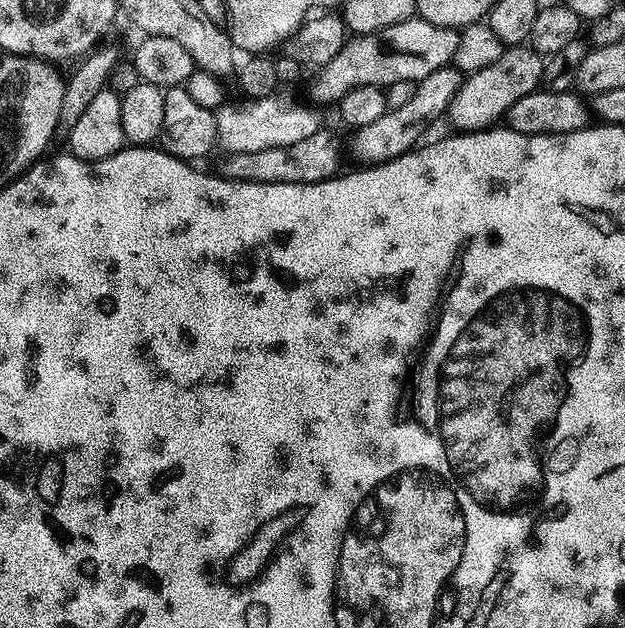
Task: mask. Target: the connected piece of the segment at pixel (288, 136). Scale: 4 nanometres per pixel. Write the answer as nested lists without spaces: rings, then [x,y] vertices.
[[[282,95],[262,97],[259,101],[243,99],[240,102],[240,105],[224,103],[214,110],[218,144],[224,145],[228,154],[253,153],[273,147],[283,149],[287,145],[301,143],[301,139],[309,139],[309,135],[321,127],[317,110],[299,101],[286,101]]]

